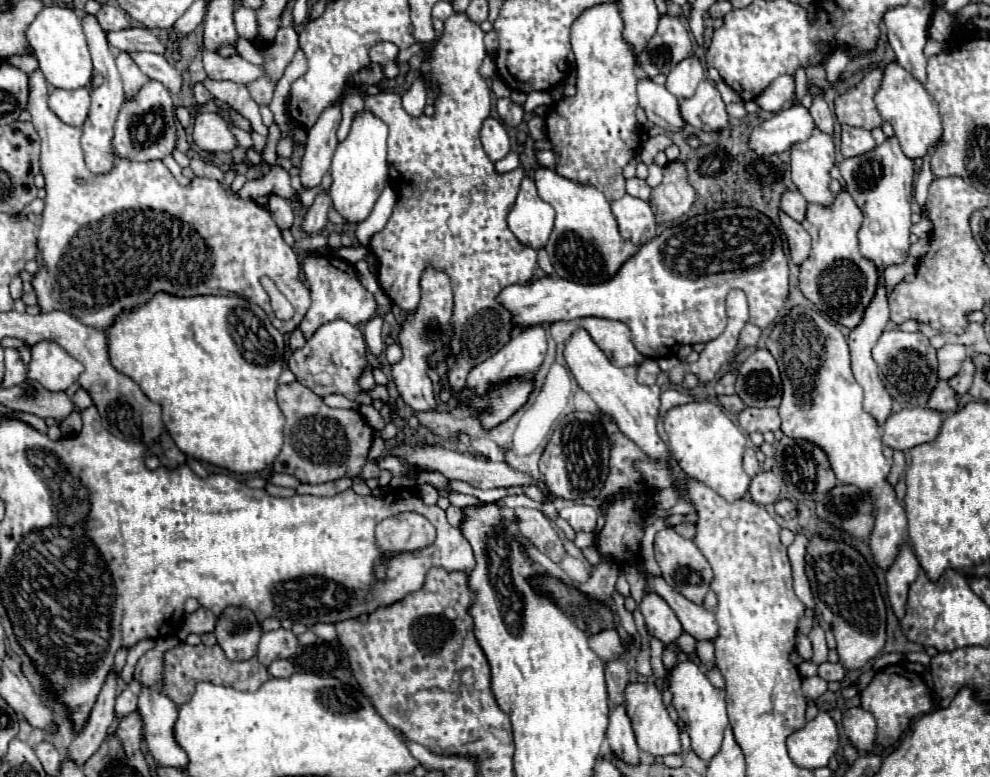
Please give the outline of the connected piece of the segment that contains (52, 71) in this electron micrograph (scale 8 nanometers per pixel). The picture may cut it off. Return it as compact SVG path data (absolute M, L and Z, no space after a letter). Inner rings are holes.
M46 5L36 19L28 25L26 39L34 49L34 55L40 63L40 71L44 73L46 81L60 89L78 89L88 87L92 81L92 61L88 53L86 35L82 31L82 21L78 15L66 5Z

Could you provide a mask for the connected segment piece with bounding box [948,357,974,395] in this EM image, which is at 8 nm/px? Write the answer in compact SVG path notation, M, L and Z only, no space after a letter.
M968 357L968 359L964 361L964 365L960 367L960 371L958 371L952 379L948 379L948 385L954 389L956 395L964 395L964 393L970 389L972 373L974 373L974 369L972 369L972 359Z

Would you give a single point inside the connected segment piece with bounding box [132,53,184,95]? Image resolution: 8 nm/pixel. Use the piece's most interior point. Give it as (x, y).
(157, 67)

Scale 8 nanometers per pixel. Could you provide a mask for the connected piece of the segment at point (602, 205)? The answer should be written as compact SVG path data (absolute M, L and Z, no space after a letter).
M538 167L534 171L534 181L538 195L556 209L554 231L550 235L546 251L558 277L578 283L600 283L610 279L620 269L620 265L636 253L638 247L632 243L628 245L620 237L616 219L610 211L610 203L596 187L570 181L548 167Z

